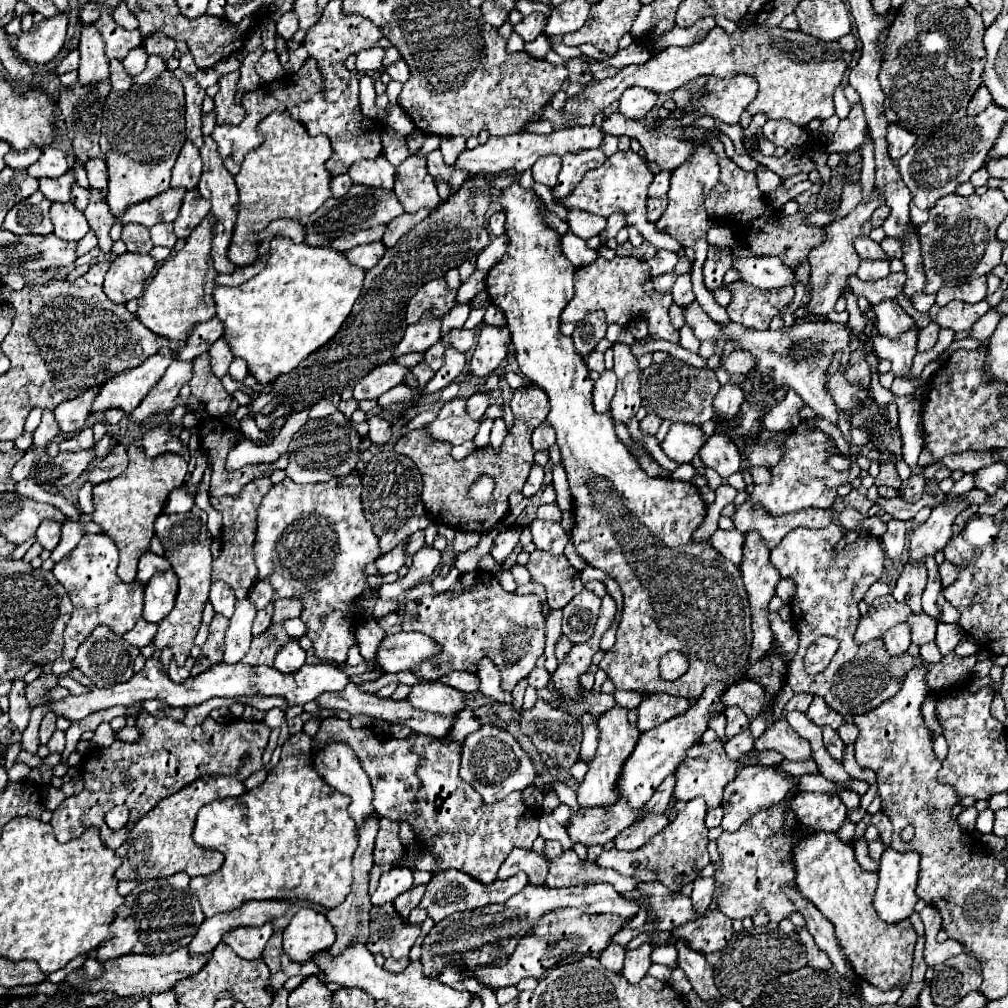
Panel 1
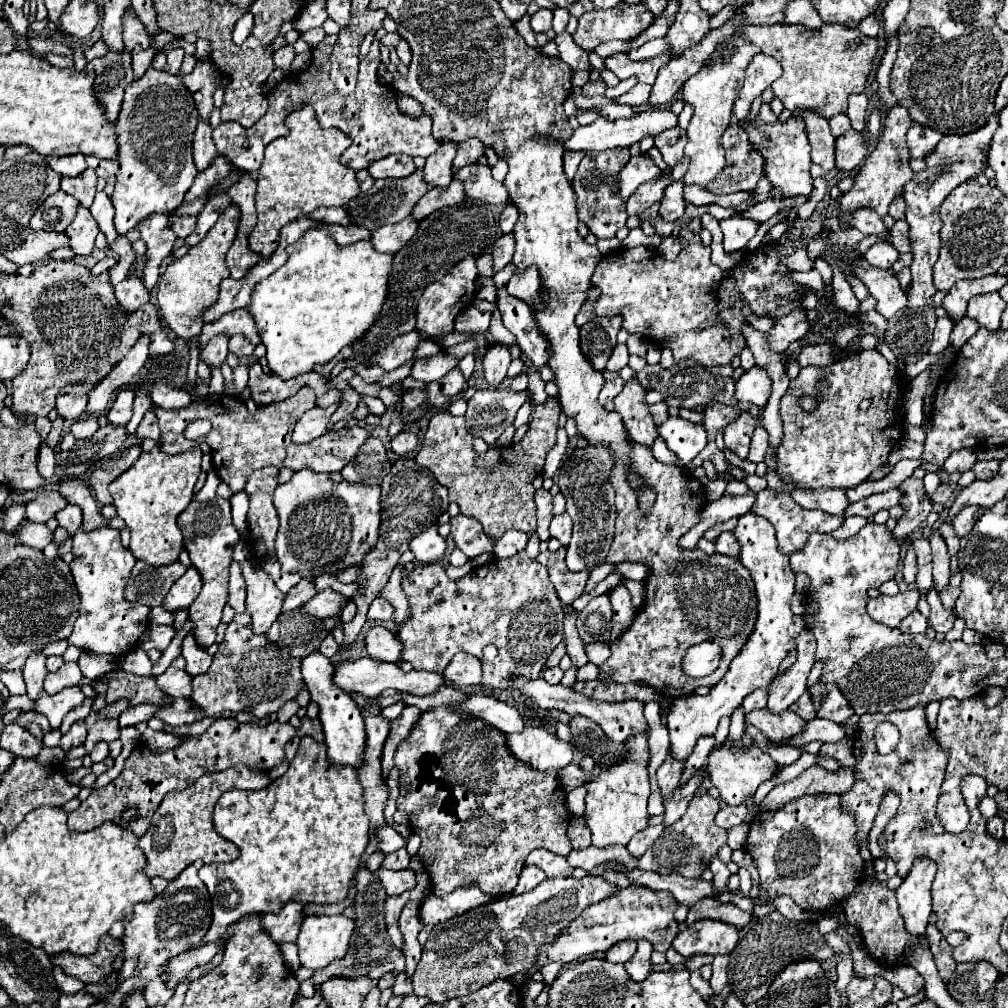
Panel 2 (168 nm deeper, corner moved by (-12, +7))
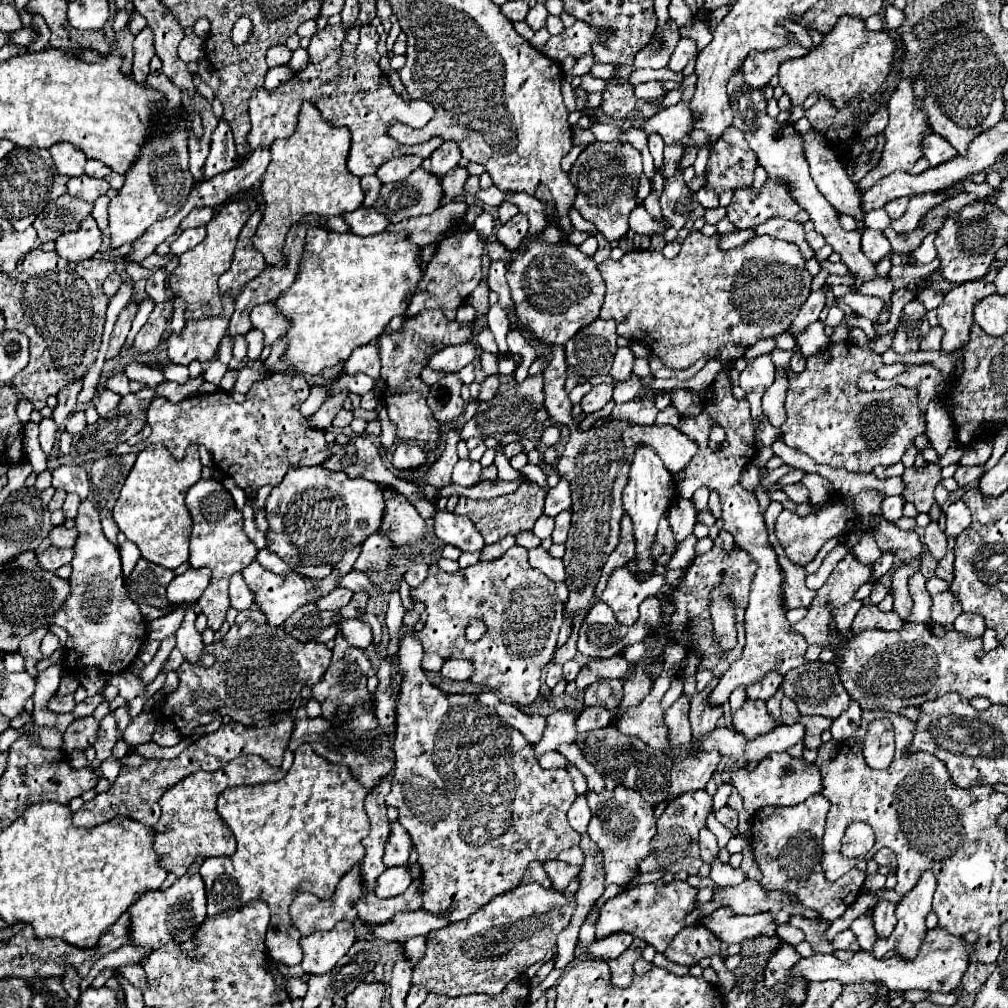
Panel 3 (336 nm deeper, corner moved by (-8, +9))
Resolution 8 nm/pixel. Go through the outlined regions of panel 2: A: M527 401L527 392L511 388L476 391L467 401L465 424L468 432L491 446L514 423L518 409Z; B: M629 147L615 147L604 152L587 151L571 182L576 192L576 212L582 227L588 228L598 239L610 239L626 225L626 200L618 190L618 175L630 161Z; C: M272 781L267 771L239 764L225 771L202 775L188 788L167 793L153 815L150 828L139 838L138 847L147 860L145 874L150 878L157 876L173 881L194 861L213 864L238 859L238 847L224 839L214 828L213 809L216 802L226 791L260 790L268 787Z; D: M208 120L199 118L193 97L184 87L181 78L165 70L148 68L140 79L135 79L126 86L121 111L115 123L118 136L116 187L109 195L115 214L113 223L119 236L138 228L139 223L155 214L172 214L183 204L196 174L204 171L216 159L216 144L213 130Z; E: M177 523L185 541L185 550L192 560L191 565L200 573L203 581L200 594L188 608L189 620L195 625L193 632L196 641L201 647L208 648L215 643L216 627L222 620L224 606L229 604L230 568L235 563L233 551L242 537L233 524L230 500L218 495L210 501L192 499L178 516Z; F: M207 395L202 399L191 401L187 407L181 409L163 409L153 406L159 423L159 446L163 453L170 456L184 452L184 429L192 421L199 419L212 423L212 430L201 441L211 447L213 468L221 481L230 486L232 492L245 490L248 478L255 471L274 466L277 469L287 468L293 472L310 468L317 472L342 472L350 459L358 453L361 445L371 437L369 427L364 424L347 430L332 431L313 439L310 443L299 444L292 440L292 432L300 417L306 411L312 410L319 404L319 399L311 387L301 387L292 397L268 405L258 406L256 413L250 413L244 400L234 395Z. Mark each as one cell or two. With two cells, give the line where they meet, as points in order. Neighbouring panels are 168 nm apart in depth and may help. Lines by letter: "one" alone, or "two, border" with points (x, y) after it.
A: one
B: one
C: one
D: two, border (199, 118), (192, 138), (192, 160), (198, 172)
E: one
F: one

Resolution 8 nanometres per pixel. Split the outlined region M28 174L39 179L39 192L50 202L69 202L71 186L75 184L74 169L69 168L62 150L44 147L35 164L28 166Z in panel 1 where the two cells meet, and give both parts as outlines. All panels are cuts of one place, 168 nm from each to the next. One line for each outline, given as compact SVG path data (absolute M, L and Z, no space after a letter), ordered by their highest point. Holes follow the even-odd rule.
M50 145L44 147L42 154L35 164L28 166L28 174L34 178L59 178L66 171L69 171L69 164L66 155L62 150L51 148Z
M70 168L59 178L40 178L39 192L50 202L69 202L71 186L75 184L74 169Z

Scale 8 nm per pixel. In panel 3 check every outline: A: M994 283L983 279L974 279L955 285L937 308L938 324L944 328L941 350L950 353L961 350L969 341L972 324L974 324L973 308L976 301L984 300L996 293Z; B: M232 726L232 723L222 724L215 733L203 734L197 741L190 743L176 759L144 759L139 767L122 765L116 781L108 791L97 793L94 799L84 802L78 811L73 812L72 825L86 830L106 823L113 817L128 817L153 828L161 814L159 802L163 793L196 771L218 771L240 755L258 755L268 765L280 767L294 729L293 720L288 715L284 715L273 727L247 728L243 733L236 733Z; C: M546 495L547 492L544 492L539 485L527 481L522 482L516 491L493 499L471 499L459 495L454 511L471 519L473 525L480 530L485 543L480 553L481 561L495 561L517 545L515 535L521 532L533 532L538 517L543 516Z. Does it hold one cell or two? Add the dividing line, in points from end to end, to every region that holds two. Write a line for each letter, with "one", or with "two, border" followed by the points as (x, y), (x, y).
A: one
B: one
C: two, border (514, 535), (509, 533), (495, 542), (485, 544)

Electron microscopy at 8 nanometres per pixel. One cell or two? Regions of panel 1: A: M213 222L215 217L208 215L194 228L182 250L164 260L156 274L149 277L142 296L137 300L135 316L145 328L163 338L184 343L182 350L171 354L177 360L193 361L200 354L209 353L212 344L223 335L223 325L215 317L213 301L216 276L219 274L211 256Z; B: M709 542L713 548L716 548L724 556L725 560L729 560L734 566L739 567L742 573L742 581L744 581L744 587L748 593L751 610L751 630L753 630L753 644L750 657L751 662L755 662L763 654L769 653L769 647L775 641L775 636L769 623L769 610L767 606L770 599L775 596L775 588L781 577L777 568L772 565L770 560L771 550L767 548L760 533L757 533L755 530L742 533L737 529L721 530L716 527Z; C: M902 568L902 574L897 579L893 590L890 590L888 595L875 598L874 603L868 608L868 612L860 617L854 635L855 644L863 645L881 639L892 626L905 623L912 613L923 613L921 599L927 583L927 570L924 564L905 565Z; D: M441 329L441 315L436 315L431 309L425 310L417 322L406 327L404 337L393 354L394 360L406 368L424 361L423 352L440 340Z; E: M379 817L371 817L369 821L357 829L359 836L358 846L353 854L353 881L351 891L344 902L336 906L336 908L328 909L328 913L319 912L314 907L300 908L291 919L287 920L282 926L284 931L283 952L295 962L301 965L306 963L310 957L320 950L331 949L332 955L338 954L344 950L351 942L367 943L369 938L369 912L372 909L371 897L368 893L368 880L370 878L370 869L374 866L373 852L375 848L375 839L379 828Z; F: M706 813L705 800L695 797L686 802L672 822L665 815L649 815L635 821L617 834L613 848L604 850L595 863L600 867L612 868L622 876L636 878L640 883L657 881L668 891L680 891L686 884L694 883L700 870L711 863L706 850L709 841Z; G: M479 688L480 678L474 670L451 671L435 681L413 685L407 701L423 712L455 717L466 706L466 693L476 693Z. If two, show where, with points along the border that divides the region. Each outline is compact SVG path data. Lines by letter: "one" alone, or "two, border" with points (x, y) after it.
A: two, border (214, 317), (200, 323), (187, 336), (185, 343)
B: two, border (745, 533), (742, 550), (739, 566)
C: two, border (890, 592), (896, 600), (905, 603), (912, 612)
D: two, border (422, 353), (403, 353), (394, 358)
E: two, border (325, 915), (335, 934), (331, 948)
F: two, border (669, 823), (649, 841), (636, 849), (626, 851), (613, 848)
G: two, border (438, 681), (442, 681), (446, 685), (451, 685), (465, 693)

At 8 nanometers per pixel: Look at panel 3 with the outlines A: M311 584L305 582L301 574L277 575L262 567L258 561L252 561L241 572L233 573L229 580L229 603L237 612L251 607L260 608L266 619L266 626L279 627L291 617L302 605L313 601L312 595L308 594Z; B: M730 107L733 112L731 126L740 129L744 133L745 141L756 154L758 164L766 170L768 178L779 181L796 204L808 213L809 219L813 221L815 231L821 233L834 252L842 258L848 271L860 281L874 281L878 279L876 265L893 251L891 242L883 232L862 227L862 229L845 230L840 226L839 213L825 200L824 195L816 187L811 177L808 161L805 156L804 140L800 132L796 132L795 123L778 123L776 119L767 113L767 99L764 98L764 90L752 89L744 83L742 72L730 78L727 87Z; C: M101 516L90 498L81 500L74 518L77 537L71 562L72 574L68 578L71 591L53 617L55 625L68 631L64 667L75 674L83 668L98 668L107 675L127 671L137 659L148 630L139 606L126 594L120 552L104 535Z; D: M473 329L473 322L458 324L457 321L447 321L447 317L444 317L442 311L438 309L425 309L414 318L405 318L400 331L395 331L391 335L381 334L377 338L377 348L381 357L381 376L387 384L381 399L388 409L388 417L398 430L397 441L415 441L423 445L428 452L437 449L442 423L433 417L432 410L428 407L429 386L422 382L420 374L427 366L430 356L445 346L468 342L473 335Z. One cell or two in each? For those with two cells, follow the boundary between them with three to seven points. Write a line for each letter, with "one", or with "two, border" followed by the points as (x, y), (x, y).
A: two, border (241, 572), (245, 584), (253, 595), (254, 606)
B: two, border (862, 229), (860, 235), (861, 251), (874, 264)
C: one
D: one

